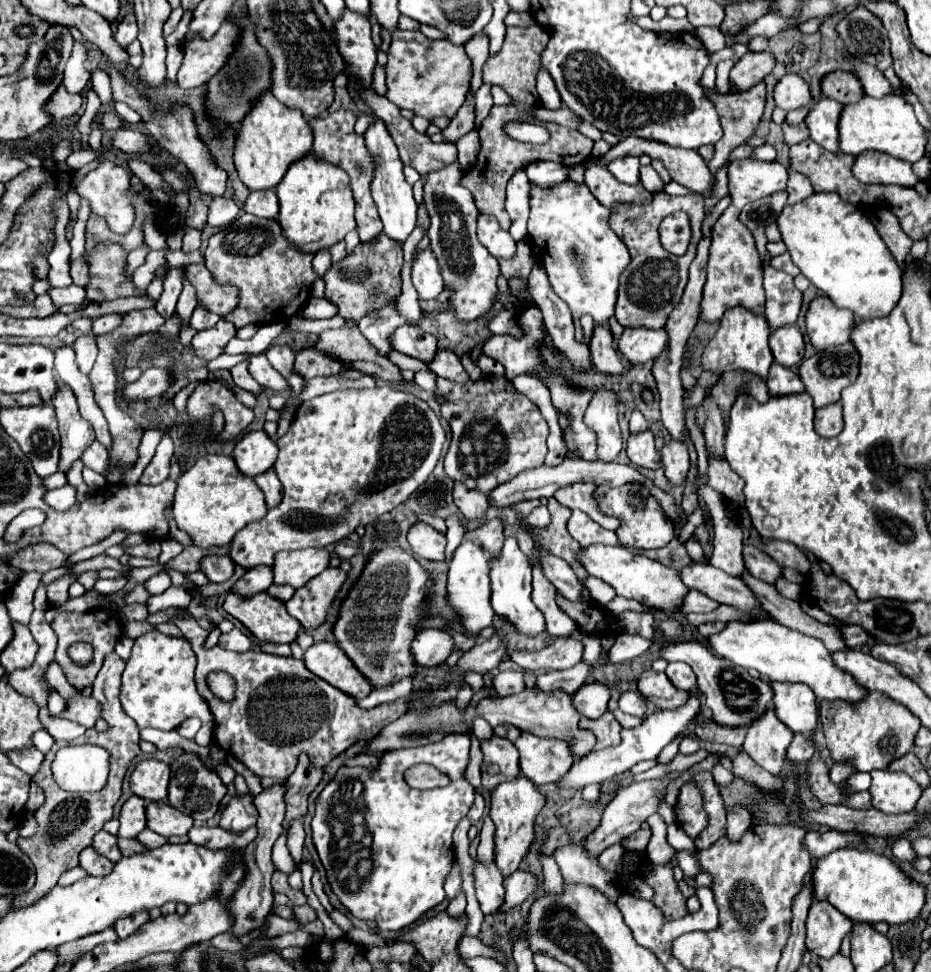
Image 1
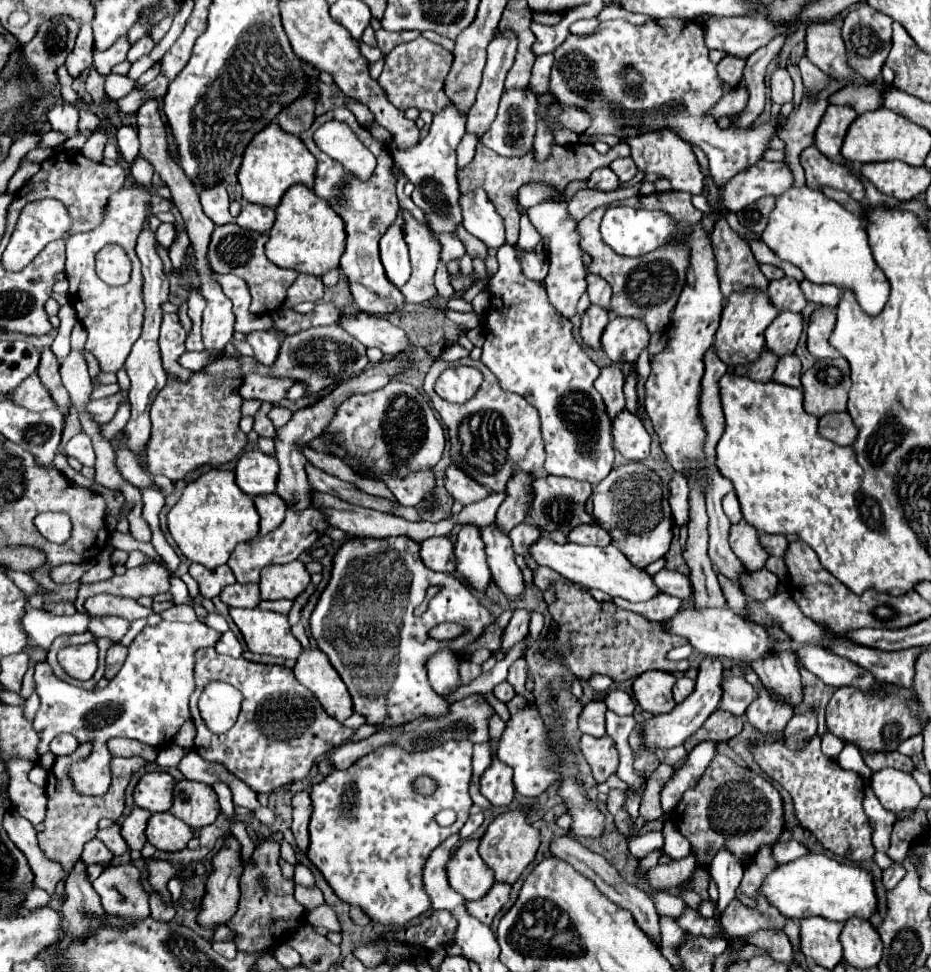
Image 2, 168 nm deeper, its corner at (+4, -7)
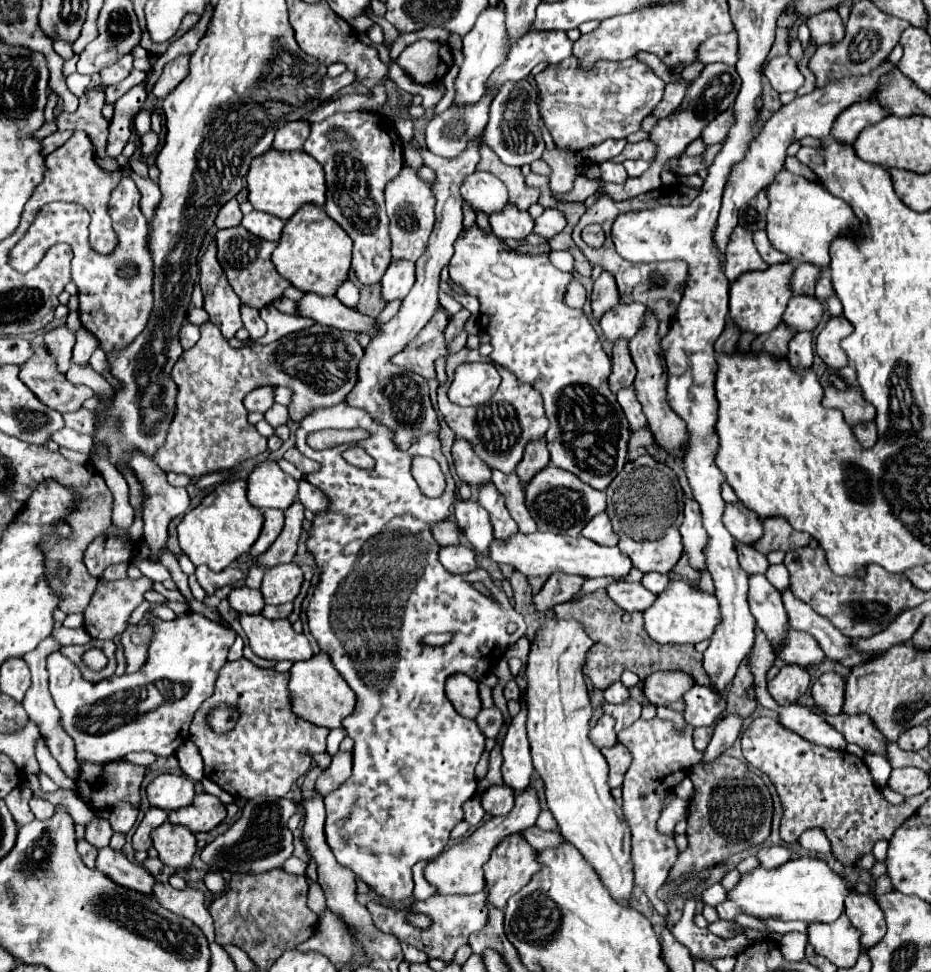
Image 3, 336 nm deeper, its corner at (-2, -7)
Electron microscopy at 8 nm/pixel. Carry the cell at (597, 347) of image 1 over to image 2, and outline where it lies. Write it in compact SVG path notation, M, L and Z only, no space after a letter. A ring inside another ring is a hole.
M590 305L590 309L584 313L580 335L588 347L602 349L600 347L600 333L604 333L604 325L608 323L608 319L610 319L608 311L598 305Z

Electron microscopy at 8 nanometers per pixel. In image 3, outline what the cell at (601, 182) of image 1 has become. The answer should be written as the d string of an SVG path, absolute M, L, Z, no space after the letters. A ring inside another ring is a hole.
M612 161L602 163L600 171L602 171L602 181L606 181L606 183L624 183L628 179L624 165L618 165Z

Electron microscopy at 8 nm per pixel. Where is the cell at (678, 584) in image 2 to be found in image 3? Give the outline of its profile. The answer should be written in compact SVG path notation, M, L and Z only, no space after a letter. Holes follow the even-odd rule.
M644 573L640 583L648 591L656 593L654 605L650 605L650 609L644 611L644 629L654 641L662 645L664 643L698 643L702 639L708 639L712 631L716 629L716 625L720 623L720 609L714 595L704 593L696 587L690 587L682 579L670 579L668 575L662 575L662 573Z

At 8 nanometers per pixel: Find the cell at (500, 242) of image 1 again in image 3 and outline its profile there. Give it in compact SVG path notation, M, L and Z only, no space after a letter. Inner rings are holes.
M486 171L470 173L470 177L460 185L460 193L472 209L482 209L486 213L496 213L508 203L506 185Z

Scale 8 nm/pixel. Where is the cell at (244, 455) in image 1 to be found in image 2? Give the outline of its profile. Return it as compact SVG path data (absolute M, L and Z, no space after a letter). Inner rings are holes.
M260 449L244 451L236 463L236 483L248 495L272 493L276 489L278 461L274 455L266 455Z

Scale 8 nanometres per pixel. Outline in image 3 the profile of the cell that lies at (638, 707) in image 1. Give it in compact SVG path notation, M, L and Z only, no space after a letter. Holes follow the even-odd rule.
M616 681L614 685L608 685L606 689L604 689L604 699L608 701L608 703L622 703L622 701L626 701L630 697L630 693L628 693L628 689L620 683L620 681Z

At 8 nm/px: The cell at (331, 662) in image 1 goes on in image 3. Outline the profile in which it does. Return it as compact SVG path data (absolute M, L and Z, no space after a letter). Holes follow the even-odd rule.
M324 651L314 655L308 661L300 661L292 665L288 693L292 699L292 711L296 713L296 717L302 717L304 721L310 721L314 725L322 725L326 729L340 727L342 721L354 711L354 705L356 705L354 691L334 669L330 657Z

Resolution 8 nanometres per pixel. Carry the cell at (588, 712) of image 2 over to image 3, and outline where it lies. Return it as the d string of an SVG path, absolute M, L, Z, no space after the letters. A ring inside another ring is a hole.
M602 715L596 723L596 727L590 731L590 739L598 749L614 747L616 745L616 731L614 731L614 719L610 715Z

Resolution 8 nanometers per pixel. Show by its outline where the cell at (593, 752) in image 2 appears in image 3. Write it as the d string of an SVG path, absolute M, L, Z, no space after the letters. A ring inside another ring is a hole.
M616 743L610 749L602 749L602 755L604 755L604 759L610 765L610 781L608 781L610 787L612 789L620 787L622 781L624 781L624 775L628 771L628 767L630 767L630 761L632 761L630 751L622 743Z

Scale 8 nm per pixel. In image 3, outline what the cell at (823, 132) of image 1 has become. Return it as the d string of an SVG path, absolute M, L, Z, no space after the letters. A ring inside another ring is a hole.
M860 101L856 105L850 105L844 113L838 115L838 119L832 125L832 137L840 143L852 145L858 137L858 133L882 119L886 119L890 111L880 105L880 101Z

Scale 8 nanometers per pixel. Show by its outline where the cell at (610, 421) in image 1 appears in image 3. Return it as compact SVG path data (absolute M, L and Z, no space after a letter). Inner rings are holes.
M618 339L612 347L612 375L610 375L610 389L616 393L618 389L630 385L634 381L636 367L632 363L630 351L628 351L628 341Z

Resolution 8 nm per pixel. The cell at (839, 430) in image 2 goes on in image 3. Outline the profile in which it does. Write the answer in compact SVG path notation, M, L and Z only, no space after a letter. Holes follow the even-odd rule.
M870 421L870 423L860 423L854 427L854 435L856 439L860 441L862 447L870 449L876 441L878 441L878 429L876 429L876 423Z

